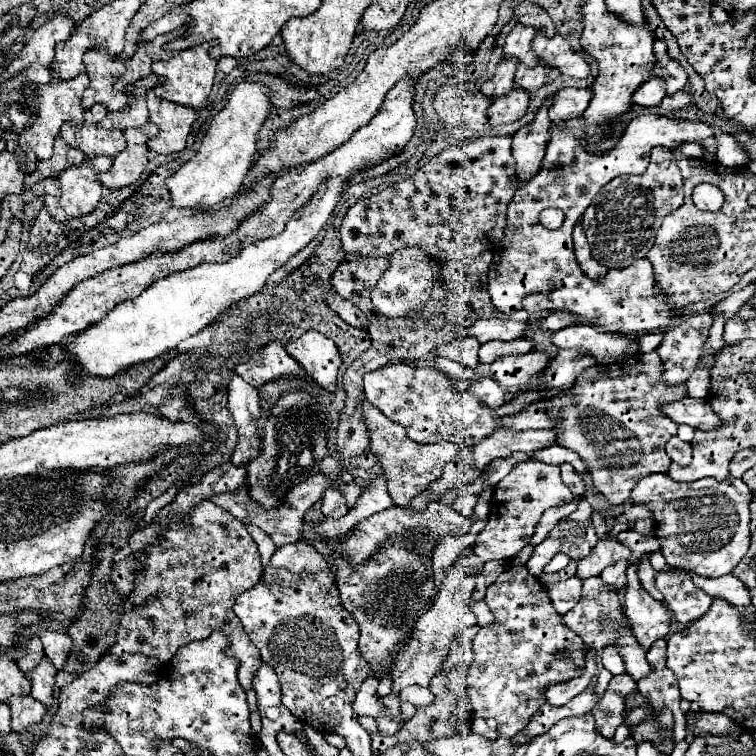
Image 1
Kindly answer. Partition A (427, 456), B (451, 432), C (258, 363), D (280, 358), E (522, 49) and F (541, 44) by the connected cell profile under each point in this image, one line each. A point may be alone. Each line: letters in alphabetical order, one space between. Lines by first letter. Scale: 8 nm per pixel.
A
B
C D
E
F

